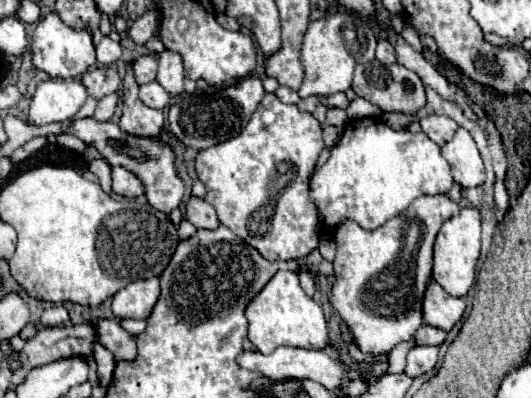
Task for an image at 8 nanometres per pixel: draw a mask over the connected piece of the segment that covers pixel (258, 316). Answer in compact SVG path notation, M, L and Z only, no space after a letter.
M279 270L261 290L261 294L251 300L245 314L249 320L249 340L261 354L269 354L279 346L297 346L309 350L323 350L331 346L323 310L313 298L303 292L295 272Z

